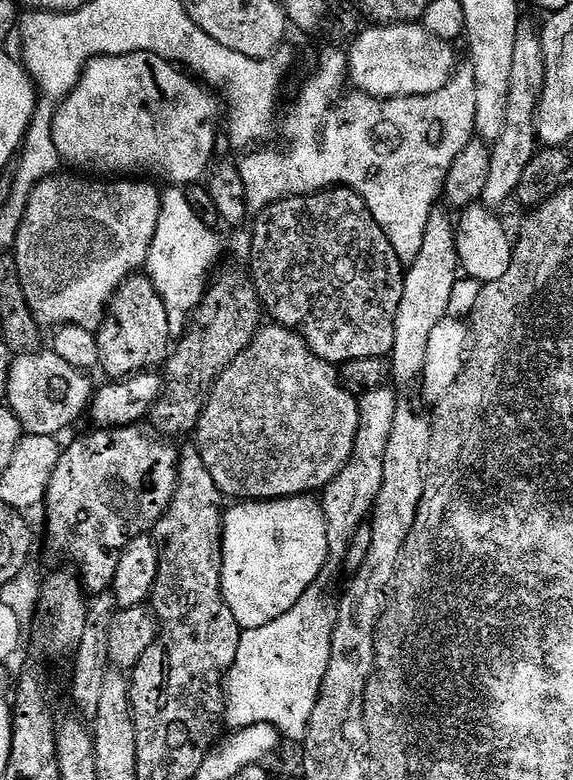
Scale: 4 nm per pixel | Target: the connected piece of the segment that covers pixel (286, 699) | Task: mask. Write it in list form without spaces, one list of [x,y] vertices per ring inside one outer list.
[[[328,596],[314,610],[306,610],[304,603],[297,604],[286,614],[274,618],[258,629],[241,631],[238,642],[238,654],[228,667],[224,677],[224,724],[229,729],[254,726],[255,723],[269,723],[280,732],[285,741],[300,740],[309,735],[310,714],[314,714],[314,706],[320,693],[316,688],[292,688],[292,684],[318,684],[322,686],[322,678],[326,678],[326,666],[330,666],[330,646],[334,626],[338,622],[340,602],[338,596]]]

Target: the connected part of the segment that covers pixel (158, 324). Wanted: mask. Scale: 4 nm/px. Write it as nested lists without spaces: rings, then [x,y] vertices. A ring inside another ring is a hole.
[[[133,274],[117,288],[98,326],[104,329],[104,336],[108,336],[108,340],[104,340],[104,348],[128,348],[128,357],[133,366],[163,365],[170,355],[168,340],[171,341],[173,335],[166,318],[166,306],[147,275]]]

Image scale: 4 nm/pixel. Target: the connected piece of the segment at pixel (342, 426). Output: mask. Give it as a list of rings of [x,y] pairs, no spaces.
[[[279,326],[261,327],[253,338],[252,344],[226,370],[212,385],[207,401],[204,405],[204,413],[200,416],[200,421],[196,424],[194,433],[194,443],[196,449],[202,454],[202,462],[206,462],[206,470],[210,470],[210,478],[218,486],[218,490],[225,496],[233,496],[231,499],[236,502],[251,502],[253,500],[285,500],[287,496],[302,496],[315,493],[317,490],[323,490],[340,471],[346,466],[348,460],[352,457],[352,448],[355,446],[355,436],[359,428],[359,410],[357,408],[357,397],[351,396],[340,383],[340,374],[337,365],[328,364],[322,358],[314,355],[308,344],[301,338],[297,332],[291,328],[282,328]]]

